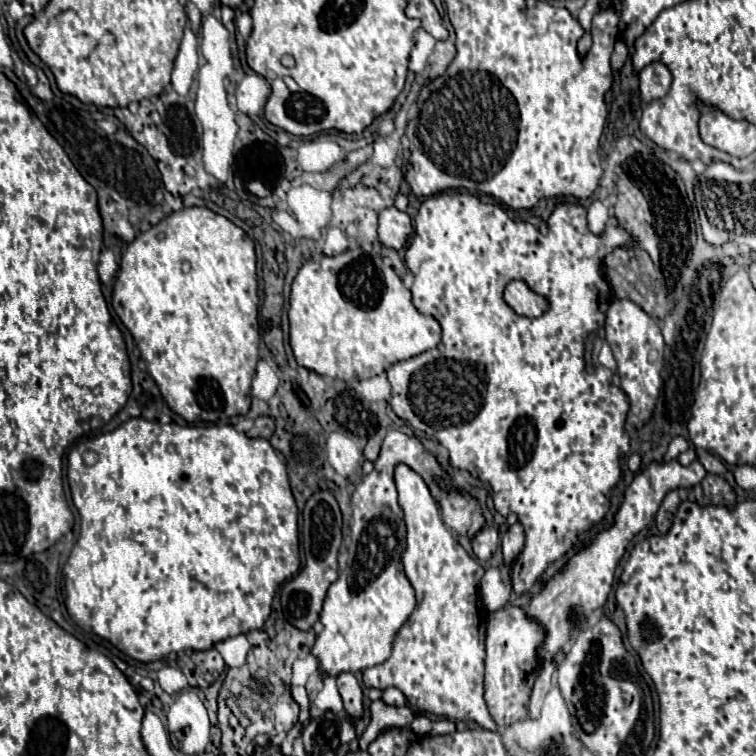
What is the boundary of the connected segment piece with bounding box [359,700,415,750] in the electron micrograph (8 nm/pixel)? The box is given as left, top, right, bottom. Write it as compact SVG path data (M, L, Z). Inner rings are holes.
M381 700L373 702L371 704L371 722L359 738L359 748L367 750L367 746L387 728L407 728L413 722L413 718L415 718L415 714L409 706L391 708L391 706L385 706Z

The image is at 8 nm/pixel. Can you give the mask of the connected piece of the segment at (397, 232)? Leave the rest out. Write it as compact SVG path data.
M395 206L385 208L379 214L379 242L383 246L399 252L407 246L411 232L413 232L411 218L405 212L397 210Z

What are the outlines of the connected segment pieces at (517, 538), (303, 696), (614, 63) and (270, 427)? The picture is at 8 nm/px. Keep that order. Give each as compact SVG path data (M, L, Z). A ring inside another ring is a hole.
M517 522L513 524L501 538L501 548L503 548L503 558L505 558L505 566L511 568L511 564L515 562L515 558L519 556L519 552L523 550L523 542L525 542L525 532L523 526Z
M292 686L291 696L300 707L299 722L303 723L305 721L308 721L310 718L309 714L310 701L305 687Z
M619 40L619 42L615 44L613 54L611 54L611 68L613 68L615 72L619 72L619 70L623 68L625 60L627 60L627 44Z
M259 416L257 420L255 420L255 426L247 432L247 436L251 436L251 438L271 438L273 436L273 432L275 432L275 422L273 422L273 418L269 418L269 416Z

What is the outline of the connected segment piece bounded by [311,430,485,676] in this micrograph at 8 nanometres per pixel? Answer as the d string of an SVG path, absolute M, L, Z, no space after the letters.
M399 430L387 432L373 472L367 474L353 492L349 566L327 590L321 610L323 632L317 636L311 650L313 656L319 658L321 670L329 676L337 676L339 672L361 672L385 662L391 654L397 630L415 610L415 590L411 588L401 564L405 552L405 520L393 482L393 470L397 464L407 464L425 480L433 498L441 506L445 524L459 536L473 538L485 526L485 516L477 498L461 490L441 488L445 470L415 436L407 436Z

